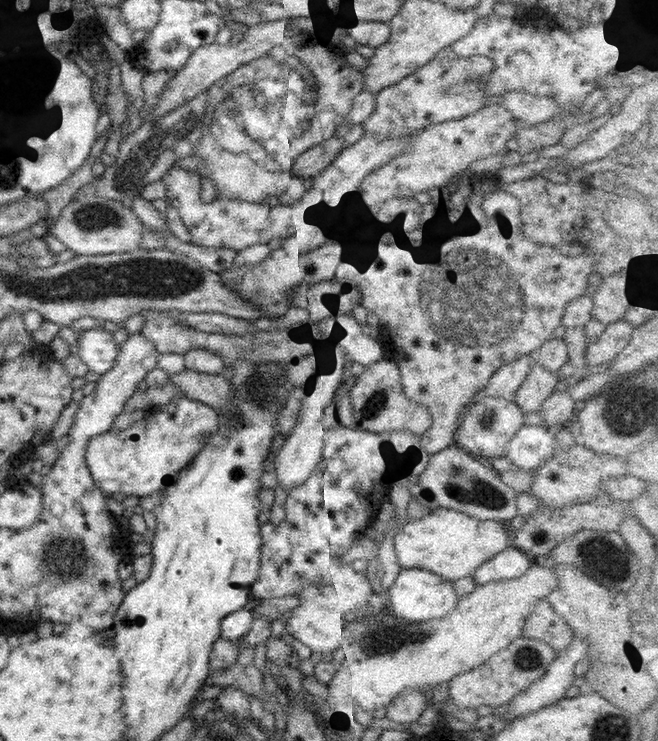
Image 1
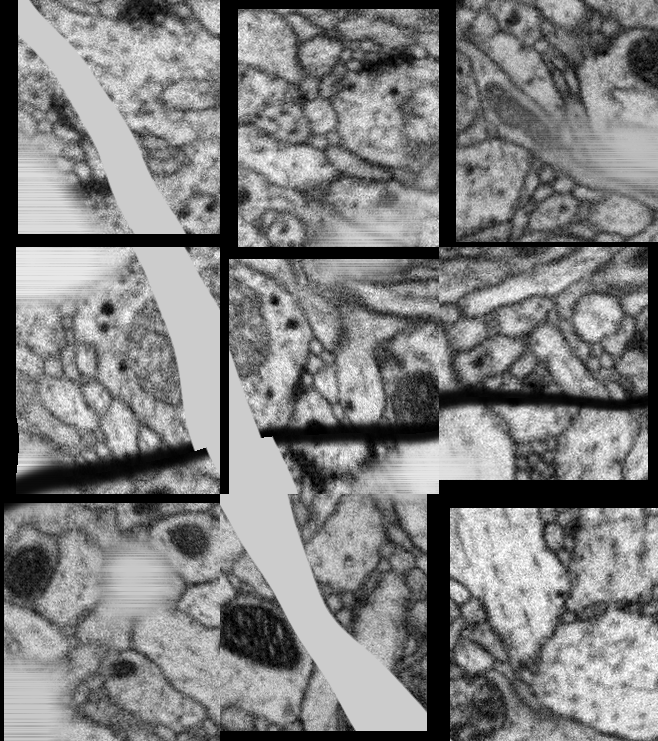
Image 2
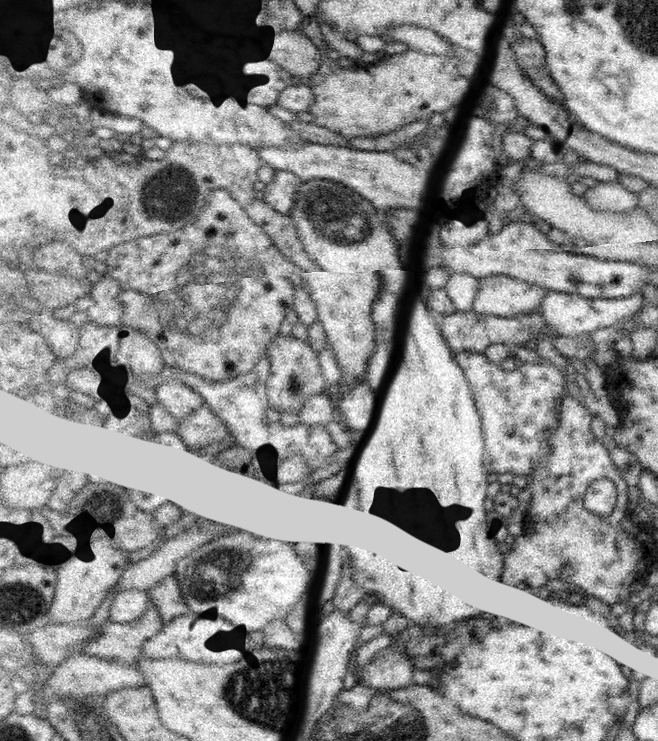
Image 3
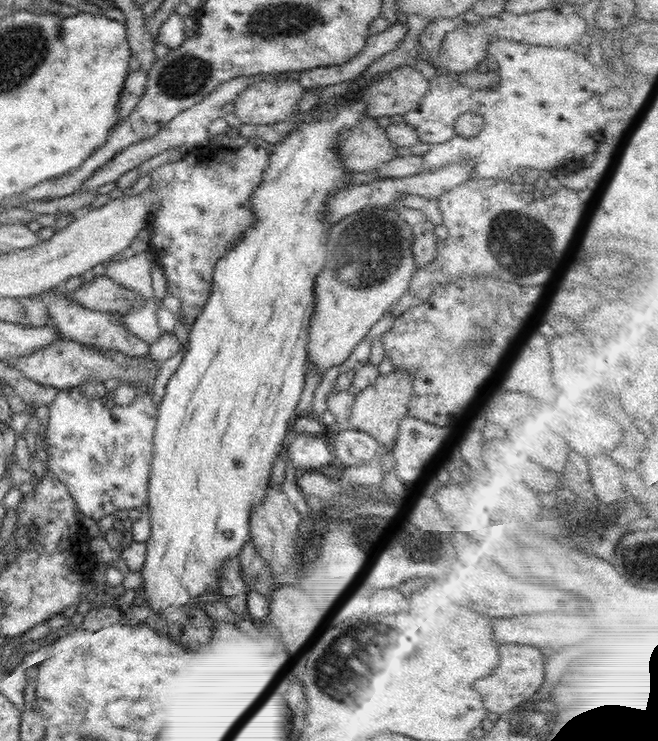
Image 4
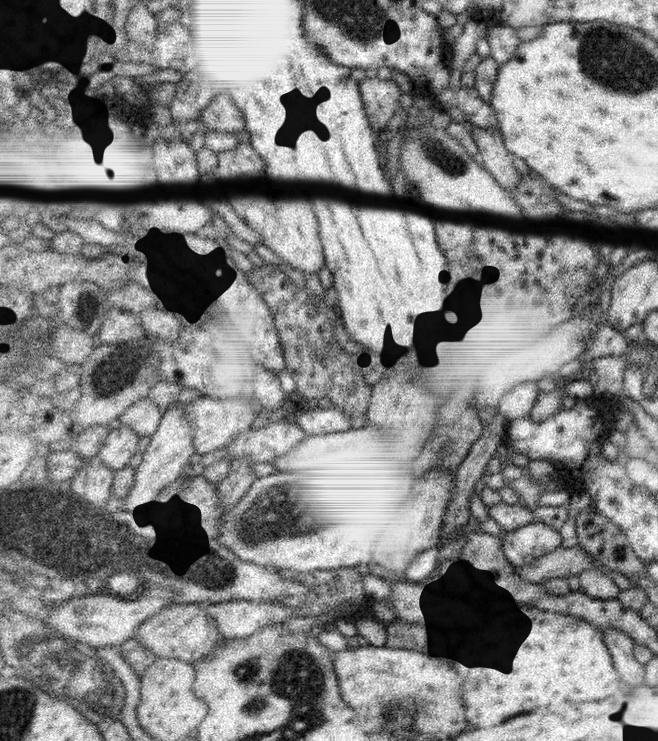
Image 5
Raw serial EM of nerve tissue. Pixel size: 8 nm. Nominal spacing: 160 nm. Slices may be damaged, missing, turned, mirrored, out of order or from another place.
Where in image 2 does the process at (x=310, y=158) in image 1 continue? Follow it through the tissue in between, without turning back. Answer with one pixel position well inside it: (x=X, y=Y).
(x=344, y=162)

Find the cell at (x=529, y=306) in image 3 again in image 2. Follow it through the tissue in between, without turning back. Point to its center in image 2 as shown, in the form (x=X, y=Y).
(x=521, y=318)

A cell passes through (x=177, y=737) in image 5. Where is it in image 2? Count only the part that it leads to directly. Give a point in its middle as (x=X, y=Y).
(x=129, y=678)

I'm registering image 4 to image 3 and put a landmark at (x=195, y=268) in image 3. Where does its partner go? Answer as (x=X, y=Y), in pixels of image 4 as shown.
(x=497, y=323)

